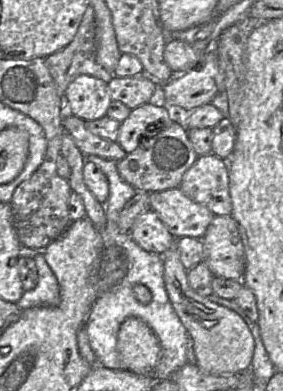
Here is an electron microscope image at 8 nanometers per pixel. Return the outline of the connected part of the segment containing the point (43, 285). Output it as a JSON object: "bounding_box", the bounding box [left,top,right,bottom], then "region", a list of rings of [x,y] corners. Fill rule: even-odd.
{"bounding_box":[16,252,60,311],"region":[[[43,252],[35,257],[38,282],[34,289],[25,291],[16,303],[23,311],[39,306],[57,306],[60,302],[60,287],[56,276],[47,264]]]}

